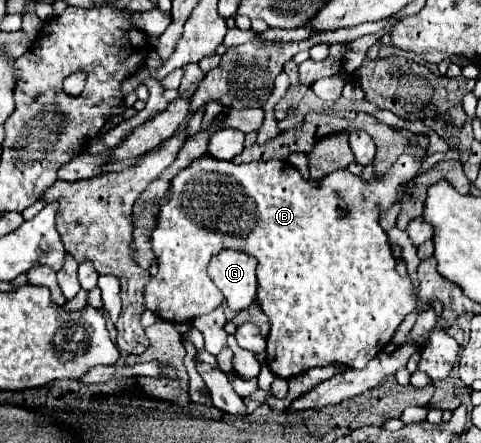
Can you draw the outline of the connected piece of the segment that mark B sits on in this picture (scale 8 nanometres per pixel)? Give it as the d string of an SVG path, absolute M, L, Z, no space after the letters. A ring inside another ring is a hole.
M404 153L398 157L398 161L394 163L394 167L390 169L390 173L384 177L384 179L376 179L372 177L368 183L364 183L358 175L352 175L348 173L346 169L340 169L340 171L334 171L332 175L328 175L326 179L320 181L320 187L312 187L308 181L304 181L300 177L300 173L286 161L250 161L248 165L236 165L232 161L216 161L208 155L196 159L190 163L190 167L186 167L186 171L182 169L174 181L172 181L172 187L170 191L166 193L166 203L162 201L160 203L160 213L158 213L158 225L152 233L152 249L154 253L158 255L160 259L160 269L158 269L158 275L146 285L146 291L144 291L144 299L146 299L146 305L150 307L150 311L154 311L156 315L164 317L166 321L170 323L186 323L190 319L194 319L196 315L204 315L204 313L210 313L214 311L224 299L220 297L220 291L216 289L214 283L208 281L208 273L206 273L206 267L208 267L208 261L212 255L216 255L218 251L222 249L238 249L238 251L246 251L250 255L254 255L258 259L258 303L264 311L264 315L270 319L272 323L272 329L270 329L270 335L266 339L268 347L266 347L266 365L270 367L270 371L276 375L276 377L282 377L282 379L290 379L290 377L296 377L300 375L302 371L308 371L308 369L314 369L314 367L326 367L330 363L338 363L338 365L344 365L344 367L354 367L354 369L362 369L366 367L366 363L370 359L374 359L382 349L384 345L388 345L396 333L396 329L400 327L400 323L404 321L406 315L414 313L418 309L418 313L430 309L430 305L418 305L418 289L414 287L412 279L410 277L400 277L394 269L396 265L396 259L392 257L392 249L390 249L390 243L388 243L388 235L386 231L380 227L378 223L378 217L384 209L392 207L394 201L396 201L396 189L400 183L404 183L406 179L414 179L414 175L418 173L420 169L420 161L416 161L412 155ZM338 201L344 201L346 203L346 215L340 215L338 213Z

